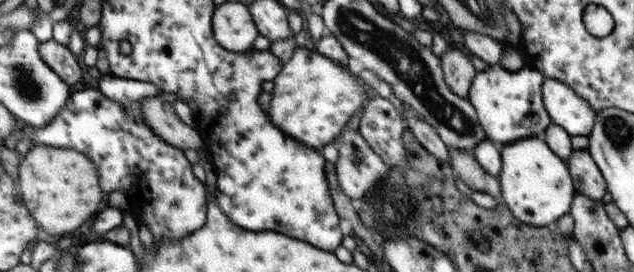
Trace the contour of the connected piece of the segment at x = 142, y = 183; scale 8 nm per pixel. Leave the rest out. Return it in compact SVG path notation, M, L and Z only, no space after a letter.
M98 88L73 91L55 118L44 127L31 125L23 127L21 139L28 138L35 144L54 146L55 148L72 148L85 154L97 168L101 190L111 194L114 190L126 190L132 200L137 200L136 216L144 223L154 236L155 242L164 240L181 240L187 234L200 230L207 222L207 200L205 184L193 172L192 164L181 149L175 148L161 140L153 129L143 120L143 99L134 100L125 106L106 97Z

